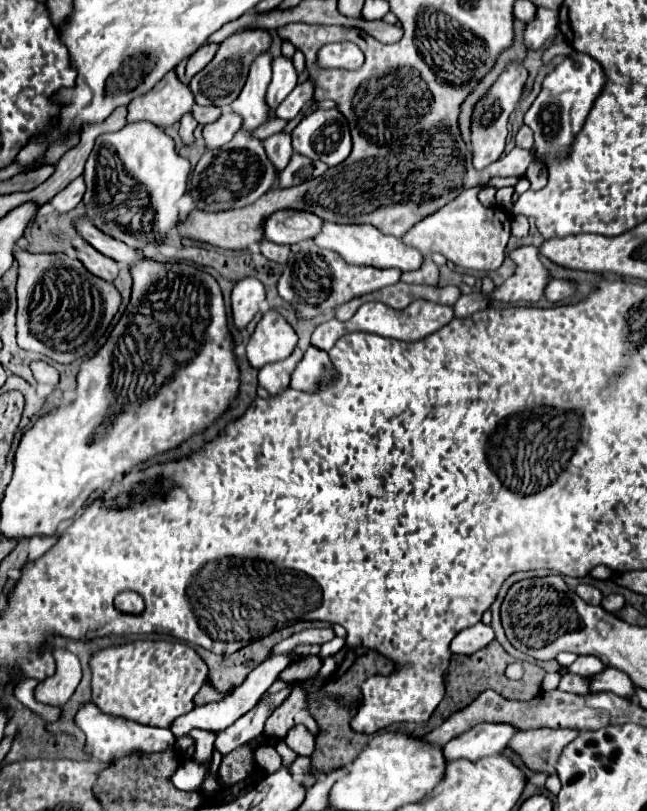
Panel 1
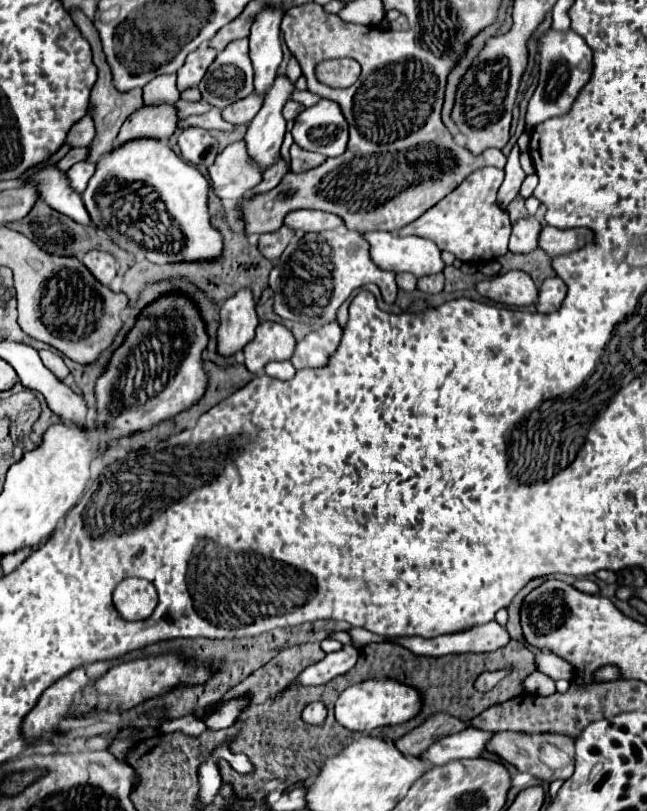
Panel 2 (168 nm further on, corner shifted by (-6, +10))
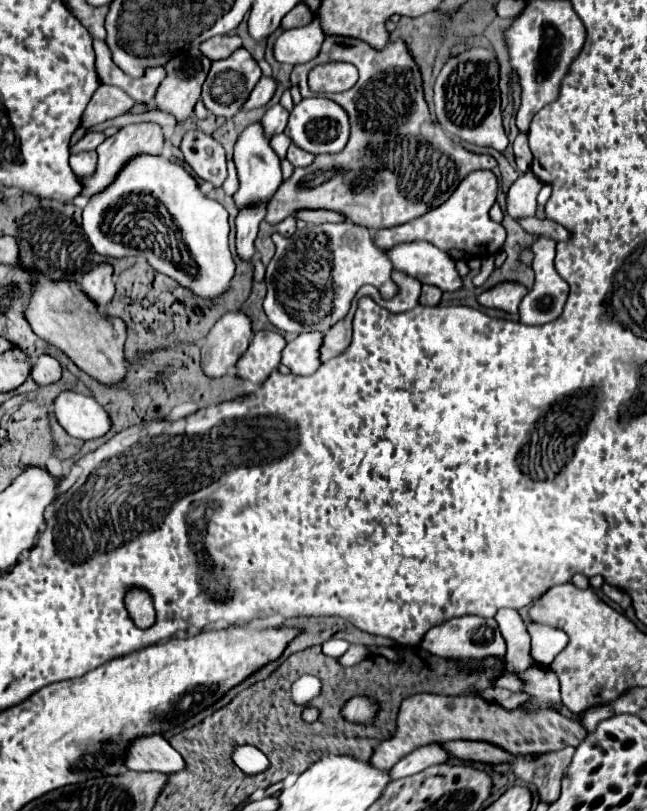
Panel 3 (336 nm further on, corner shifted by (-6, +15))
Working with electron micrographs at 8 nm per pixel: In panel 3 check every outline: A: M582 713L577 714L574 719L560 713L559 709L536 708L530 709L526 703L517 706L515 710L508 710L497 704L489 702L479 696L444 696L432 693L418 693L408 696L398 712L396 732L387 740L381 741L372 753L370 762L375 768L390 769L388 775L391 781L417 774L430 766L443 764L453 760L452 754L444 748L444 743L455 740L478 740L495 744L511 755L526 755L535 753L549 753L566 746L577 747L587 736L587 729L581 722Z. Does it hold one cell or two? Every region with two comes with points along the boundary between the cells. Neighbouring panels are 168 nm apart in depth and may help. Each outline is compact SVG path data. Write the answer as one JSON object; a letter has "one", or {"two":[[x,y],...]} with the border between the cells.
{"A":{"two":[[443,743],[430,742],[418,746],[389,768]]}}

